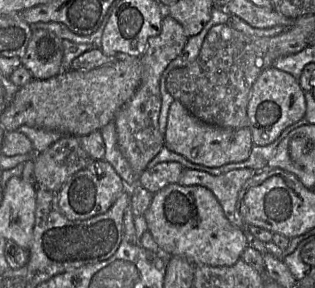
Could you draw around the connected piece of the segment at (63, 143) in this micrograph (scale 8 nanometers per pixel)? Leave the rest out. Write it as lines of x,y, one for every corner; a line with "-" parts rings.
101,131
88,135
63,135
49,148
34,157
34,171
38,188
59,192
64,184
78,171
95,161
104,160
105,144

